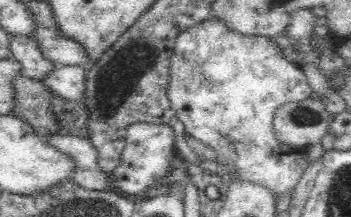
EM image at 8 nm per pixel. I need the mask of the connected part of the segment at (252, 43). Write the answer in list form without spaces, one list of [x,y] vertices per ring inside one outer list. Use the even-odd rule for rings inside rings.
[[[210,17],[187,28],[177,35],[168,67],[167,97],[175,117],[183,122],[186,133],[209,144],[224,161],[232,163],[242,179],[271,188],[278,199],[285,195],[292,197],[307,169],[307,155],[302,149],[279,142],[271,125],[275,111],[282,104],[310,97],[312,89],[305,72],[287,58],[275,37],[239,33],[219,17]]]

